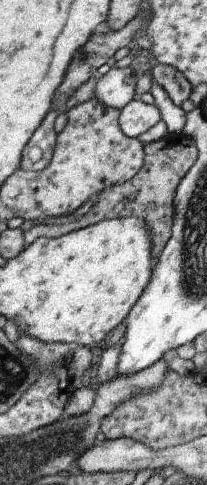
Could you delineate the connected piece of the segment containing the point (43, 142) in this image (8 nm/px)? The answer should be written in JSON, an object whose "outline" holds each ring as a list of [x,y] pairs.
{"outline":[[[60,109],[48,112],[45,119],[41,121],[41,127],[31,135],[29,143],[25,145],[25,149],[21,153],[21,169],[28,172],[38,172],[49,163],[56,142],[53,123],[60,113]]]}

